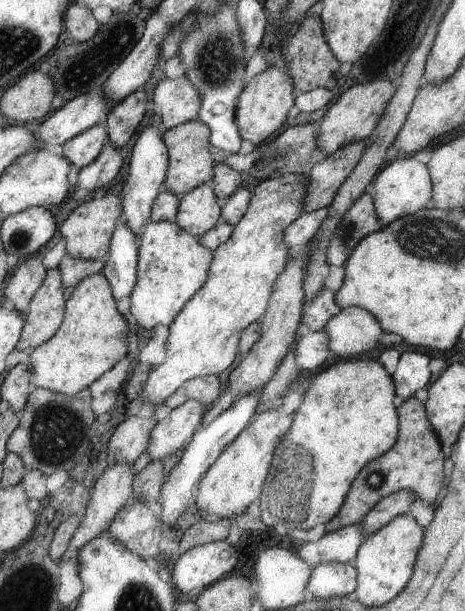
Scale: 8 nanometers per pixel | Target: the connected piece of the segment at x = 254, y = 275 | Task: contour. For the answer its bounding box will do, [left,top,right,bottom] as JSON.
[143,174,309,405]

